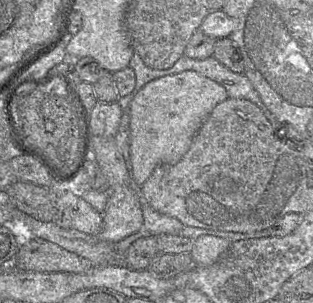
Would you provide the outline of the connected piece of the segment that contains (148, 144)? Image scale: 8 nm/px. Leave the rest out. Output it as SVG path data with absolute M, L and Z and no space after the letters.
M183 71L167 75L147 83L133 98L128 111L130 116L130 162L131 176L138 186L149 178L153 170L161 164L176 164L188 151L192 140L206 117L228 94L219 83L195 71Z

